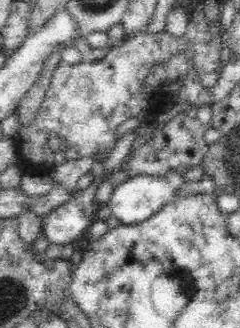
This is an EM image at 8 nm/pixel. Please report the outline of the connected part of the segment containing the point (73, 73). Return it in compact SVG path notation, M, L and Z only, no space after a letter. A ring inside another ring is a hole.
M190 19L183 38L168 36L164 32L157 34L138 34L127 39L120 46L108 47L108 54L103 59L68 65L58 61L48 75L48 87L45 88L43 101L32 125L27 127L26 135L20 136L16 150L22 157L32 160L44 167L62 162L74 161L95 152L114 146L116 128L129 118L135 117L141 110L148 109L138 98L138 87L144 79L148 65L158 57L170 57L176 49L194 51L193 65L197 69L202 85L212 87L222 72L219 64L220 49L218 46L206 44L210 39L218 39L214 30L206 30L206 22L202 19ZM50 134L60 134L67 138L67 146L63 152L55 154L48 146Z

